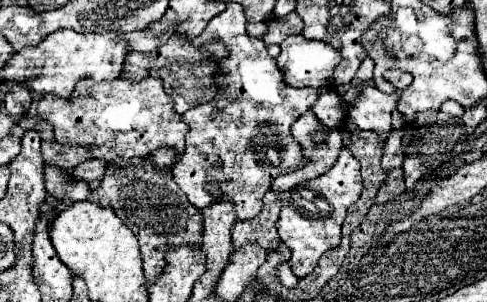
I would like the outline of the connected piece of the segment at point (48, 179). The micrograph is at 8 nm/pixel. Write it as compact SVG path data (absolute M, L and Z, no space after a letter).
M55 166L45 168L45 184L47 184L47 194L55 196L57 200L63 198L63 200L79 202L79 200L87 200L87 196L91 194L87 182L71 180L65 170Z

